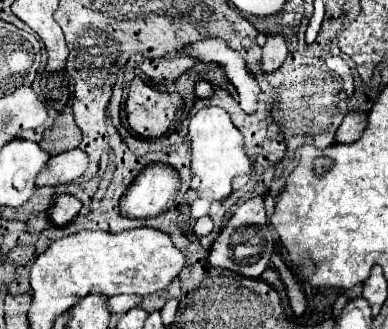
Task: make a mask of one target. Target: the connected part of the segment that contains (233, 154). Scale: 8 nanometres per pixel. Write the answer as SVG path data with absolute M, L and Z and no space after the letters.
M204 107L190 119L190 139L192 139L192 175L198 179L198 203L190 205L192 219L208 215L210 203L222 201L232 193L232 179L240 173L252 169L250 159L244 151L242 135L232 125L228 113L220 107Z

